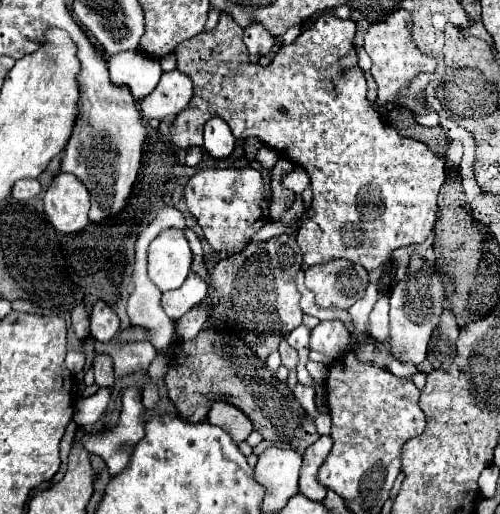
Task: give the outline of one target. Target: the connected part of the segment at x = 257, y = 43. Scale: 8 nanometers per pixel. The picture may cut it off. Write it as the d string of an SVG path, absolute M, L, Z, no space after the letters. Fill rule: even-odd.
M261 25L247 27L243 41L251 55L267 55L271 51L271 47L275 45L275 39Z

